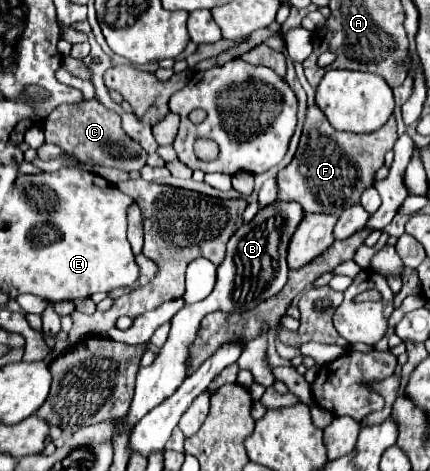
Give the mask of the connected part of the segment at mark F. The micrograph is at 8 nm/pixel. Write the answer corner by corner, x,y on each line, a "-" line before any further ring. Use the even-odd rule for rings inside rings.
316,105
308,107
298,151
292,163
278,173
278,199
298,201
306,213
340,215
346,207
360,203
360,195
374,183
376,171
384,165
384,155
394,147
396,139
394,117
388,119
382,131
356,135
336,131

